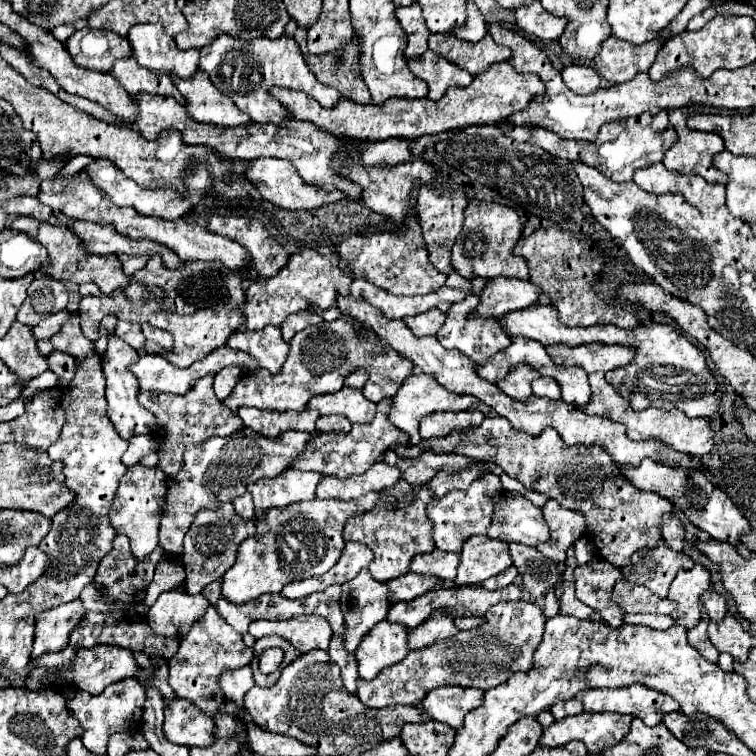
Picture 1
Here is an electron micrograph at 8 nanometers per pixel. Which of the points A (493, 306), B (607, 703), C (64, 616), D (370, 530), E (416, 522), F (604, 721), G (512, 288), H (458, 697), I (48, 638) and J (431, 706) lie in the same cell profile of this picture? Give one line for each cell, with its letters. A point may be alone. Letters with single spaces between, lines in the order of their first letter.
A G
B
C I
D E
F
H J

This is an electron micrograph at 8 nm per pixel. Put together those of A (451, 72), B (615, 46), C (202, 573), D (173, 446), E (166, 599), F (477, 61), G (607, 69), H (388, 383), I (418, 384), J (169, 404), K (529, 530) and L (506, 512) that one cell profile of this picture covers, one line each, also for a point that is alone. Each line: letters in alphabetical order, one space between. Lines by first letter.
A
B G
C
D J
E
F
H
I
K L

